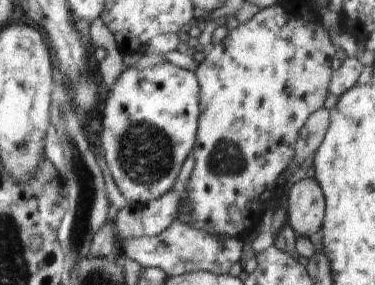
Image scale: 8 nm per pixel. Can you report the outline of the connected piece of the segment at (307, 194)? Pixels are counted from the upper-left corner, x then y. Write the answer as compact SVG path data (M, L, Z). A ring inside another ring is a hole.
M315 178L297 181L285 203L287 225L294 229L297 237L311 238L322 227L325 206L324 193Z

